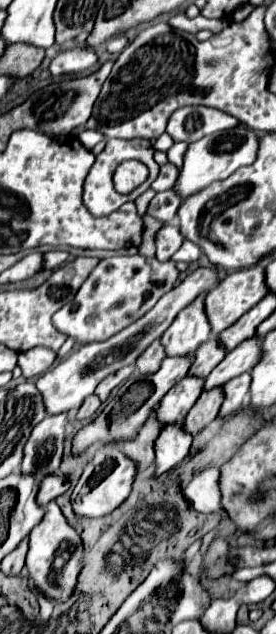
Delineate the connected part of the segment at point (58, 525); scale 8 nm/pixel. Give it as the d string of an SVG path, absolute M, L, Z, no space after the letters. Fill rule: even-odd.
M52 500L46 508L46 514L42 522L32 530L30 534L30 550L26 556L26 568L30 572L30 578L36 582L36 586L52 596L56 596L62 588L66 588L66 598L72 594L76 576L80 572L80 558L82 558L82 540L76 534L76 530L66 522L62 510L58 504ZM66 568L66 576L64 574Z

